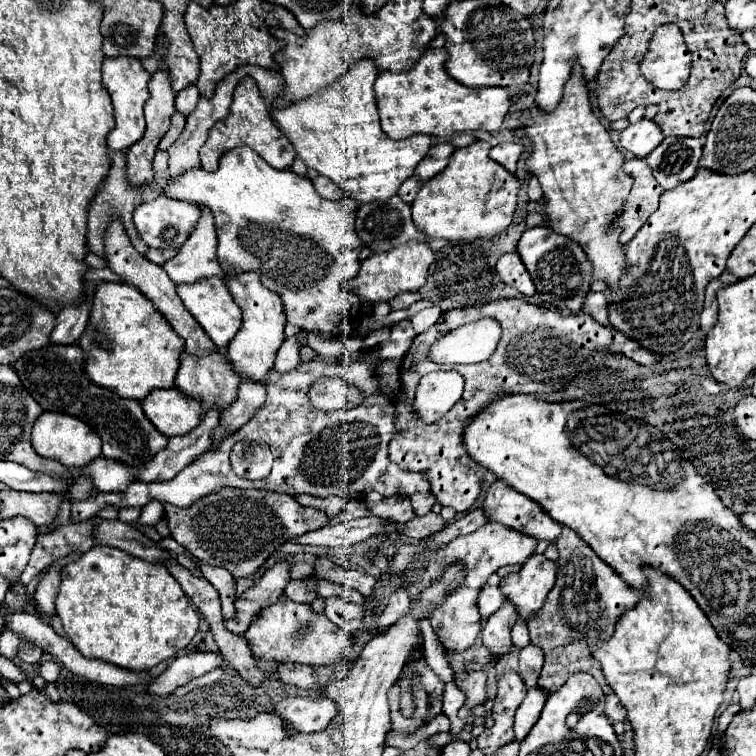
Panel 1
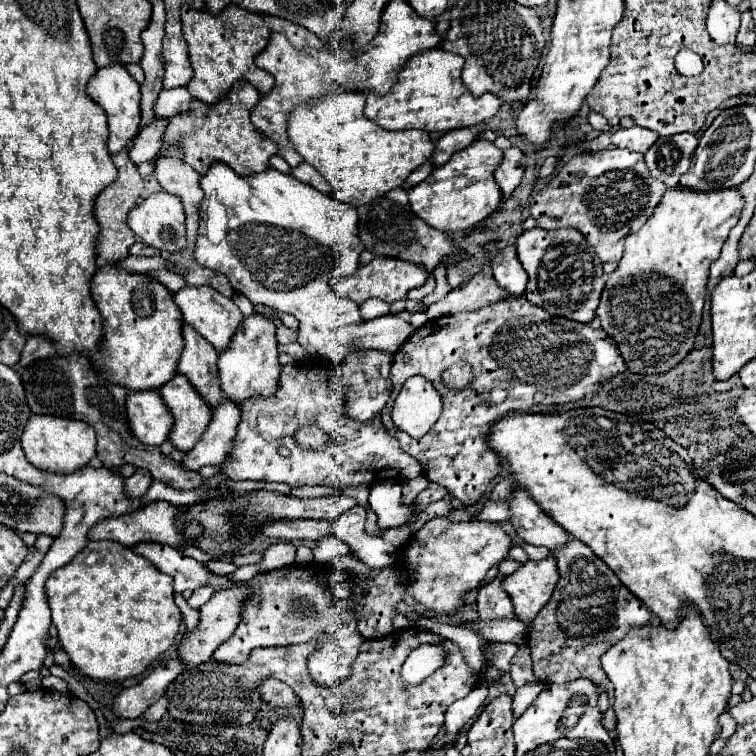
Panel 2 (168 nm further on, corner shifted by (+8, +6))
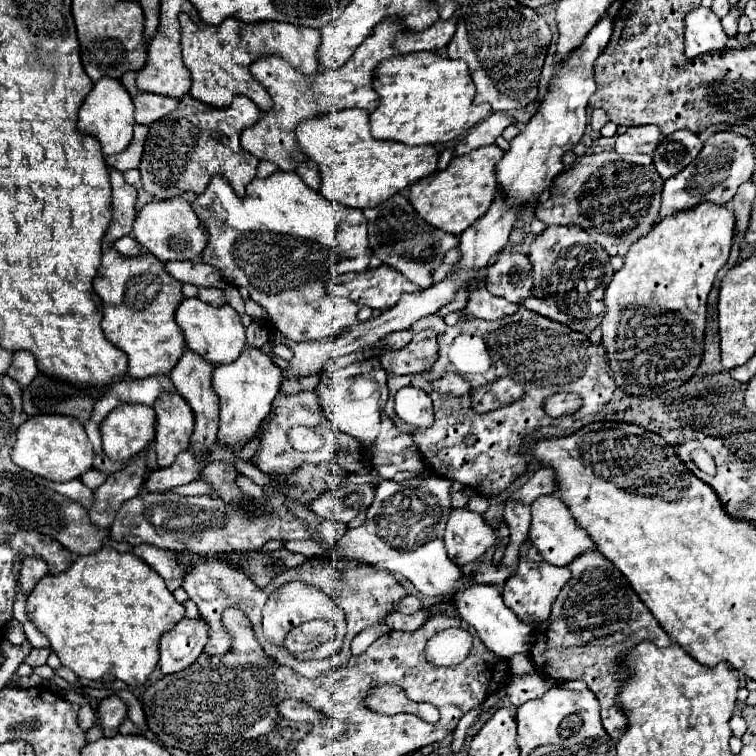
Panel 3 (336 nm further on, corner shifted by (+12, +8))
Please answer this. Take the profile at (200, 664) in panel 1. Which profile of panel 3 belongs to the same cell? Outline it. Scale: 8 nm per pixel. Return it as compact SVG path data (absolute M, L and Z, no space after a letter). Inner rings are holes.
M112 695L100 701L96 715L104 737L112 737L118 733L118 725L126 719L126 705L116 695Z

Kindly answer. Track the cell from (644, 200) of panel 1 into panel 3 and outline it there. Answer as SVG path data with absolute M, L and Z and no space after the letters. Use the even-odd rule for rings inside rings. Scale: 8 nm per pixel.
M616 151L582 155L540 195L536 219L546 225L580 225L610 255L624 257L628 247L656 223L662 183L660 175L656 175L652 155L618 155Z

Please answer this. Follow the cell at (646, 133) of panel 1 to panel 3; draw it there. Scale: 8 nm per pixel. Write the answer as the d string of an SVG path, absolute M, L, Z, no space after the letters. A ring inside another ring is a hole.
M640 125L640 127L628 127L624 135L616 137L616 153L652 153L656 149L656 143L662 139L662 131L654 125Z

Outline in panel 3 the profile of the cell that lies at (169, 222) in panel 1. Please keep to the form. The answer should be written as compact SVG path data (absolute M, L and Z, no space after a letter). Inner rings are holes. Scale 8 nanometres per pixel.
M174 197L168 201L148 203L138 211L138 217L132 227L134 239L146 247L160 261L194 261L202 255L208 243L208 231L200 223L198 215L190 207L190 203L182 197Z

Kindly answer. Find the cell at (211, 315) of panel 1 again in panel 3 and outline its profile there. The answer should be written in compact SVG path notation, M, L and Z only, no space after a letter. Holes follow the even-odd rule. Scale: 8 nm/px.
M198 297L194 299L184 299L176 311L176 323L184 333L186 347L194 351L196 355L204 357L212 365L224 365L232 363L236 357L240 357L244 345L246 345L246 335L244 335L244 325L240 321L240 315L230 307L212 307Z

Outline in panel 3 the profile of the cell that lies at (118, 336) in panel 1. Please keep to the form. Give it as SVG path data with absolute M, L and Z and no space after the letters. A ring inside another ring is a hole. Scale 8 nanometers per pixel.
M104 247L102 251L102 263L98 267L98 275L94 279L94 291L104 303L104 321L102 331L106 339L122 349L128 355L128 371L136 379L144 379L150 375L170 375L172 367L180 361L184 353L184 337L182 329L174 321L174 313L178 309L178 303L184 301L182 295L182 281L174 279L162 261L158 261L154 255L138 255L138 257L124 257L114 247Z

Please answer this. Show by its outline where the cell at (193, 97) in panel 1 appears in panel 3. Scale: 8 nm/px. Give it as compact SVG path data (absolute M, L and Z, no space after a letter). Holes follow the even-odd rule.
M138 93L136 97L132 97L132 101L136 107L134 121L140 125L150 125L156 119L162 119L164 115L172 113L178 107L176 99L154 95L154 93Z

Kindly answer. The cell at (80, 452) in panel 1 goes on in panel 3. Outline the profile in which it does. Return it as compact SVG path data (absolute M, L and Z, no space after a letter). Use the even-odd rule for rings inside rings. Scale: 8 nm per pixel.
M34 415L16 431L16 443L10 453L12 461L48 481L72 481L92 467L94 449L82 423L68 415Z

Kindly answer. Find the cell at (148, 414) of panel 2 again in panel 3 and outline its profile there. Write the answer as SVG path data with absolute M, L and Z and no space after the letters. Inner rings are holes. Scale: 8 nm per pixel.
M120 405L102 423L102 451L112 461L128 461L154 441L154 409L148 405Z

